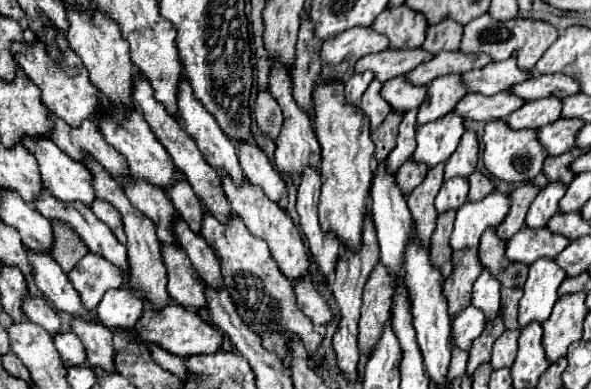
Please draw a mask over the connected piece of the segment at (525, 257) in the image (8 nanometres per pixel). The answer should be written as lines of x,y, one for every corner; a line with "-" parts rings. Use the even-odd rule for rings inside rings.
520,229
508,243
506,243
506,257
510,261
518,261
524,265
532,265
536,259
554,259
564,247
568,239
562,235
552,235
550,231
542,229

